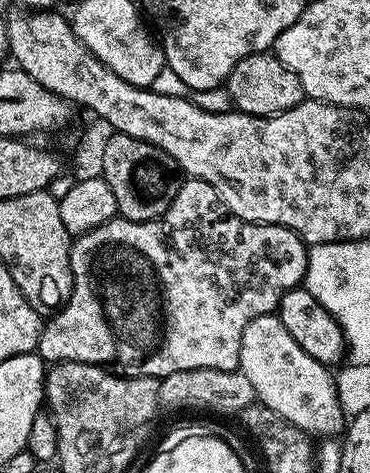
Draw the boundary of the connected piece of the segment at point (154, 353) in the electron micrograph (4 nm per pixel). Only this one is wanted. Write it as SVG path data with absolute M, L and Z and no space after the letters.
M199 178L185 179L181 183L174 202L170 202L170 210L166 210L166 214L162 214L157 220L134 222L133 220L117 218L90 230L84 236L73 239L70 250L70 266L74 278L72 293L68 301L64 303L64 307L47 317L46 323L41 327L38 354L49 365L61 364L62 362L82 362L83 364L115 366L123 375L130 377L155 376L163 378L178 370L198 370L199 368L237 371L240 366L242 334L246 330L246 326L254 318L273 315L280 307L282 294L303 285L308 249L309 245L305 244L303 238L294 230L283 228L277 224L246 222L242 218L233 216L228 211L228 207L218 198L214 186L210 186Z

